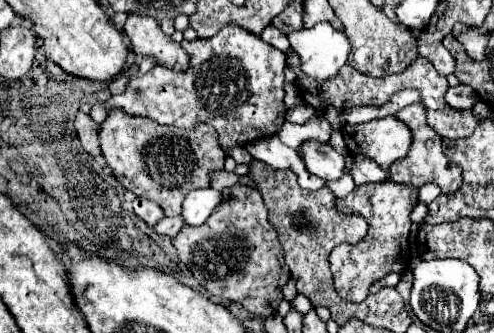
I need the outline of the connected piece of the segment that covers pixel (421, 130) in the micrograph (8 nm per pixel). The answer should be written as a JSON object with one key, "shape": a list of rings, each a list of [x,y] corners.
{"shape":[[[413,103],[405,109],[401,109],[395,117],[399,121],[403,121],[411,133],[413,133],[413,145],[410,146],[410,149],[403,159],[397,159],[391,167],[389,167],[389,173],[393,181],[397,183],[407,183],[407,185],[413,185],[413,187],[421,187],[423,183],[431,181],[435,185],[441,187],[441,193],[453,193],[463,177],[461,177],[461,169],[457,169],[445,155],[443,155],[443,149],[441,149],[441,137],[437,135],[437,131],[433,131],[429,125],[427,125],[427,115],[425,115],[425,107],[423,103]]]}

